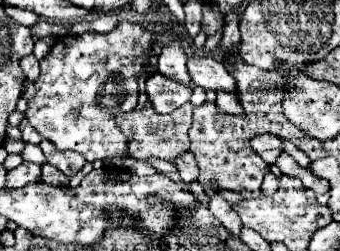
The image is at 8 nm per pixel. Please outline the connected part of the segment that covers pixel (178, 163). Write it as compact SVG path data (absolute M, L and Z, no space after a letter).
M190 152L180 154L174 160L174 166L178 168L178 174L180 174L182 182L194 182L198 178L198 164L196 164L194 154L190 154Z

